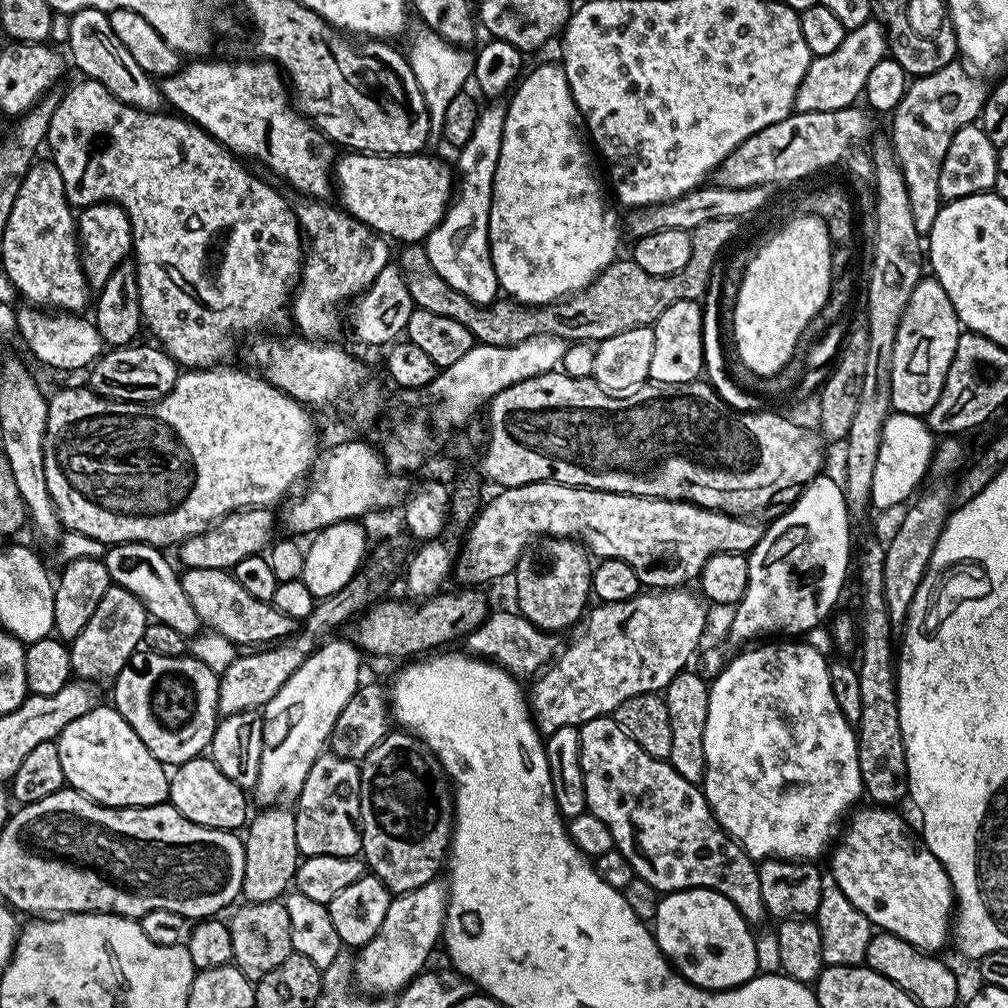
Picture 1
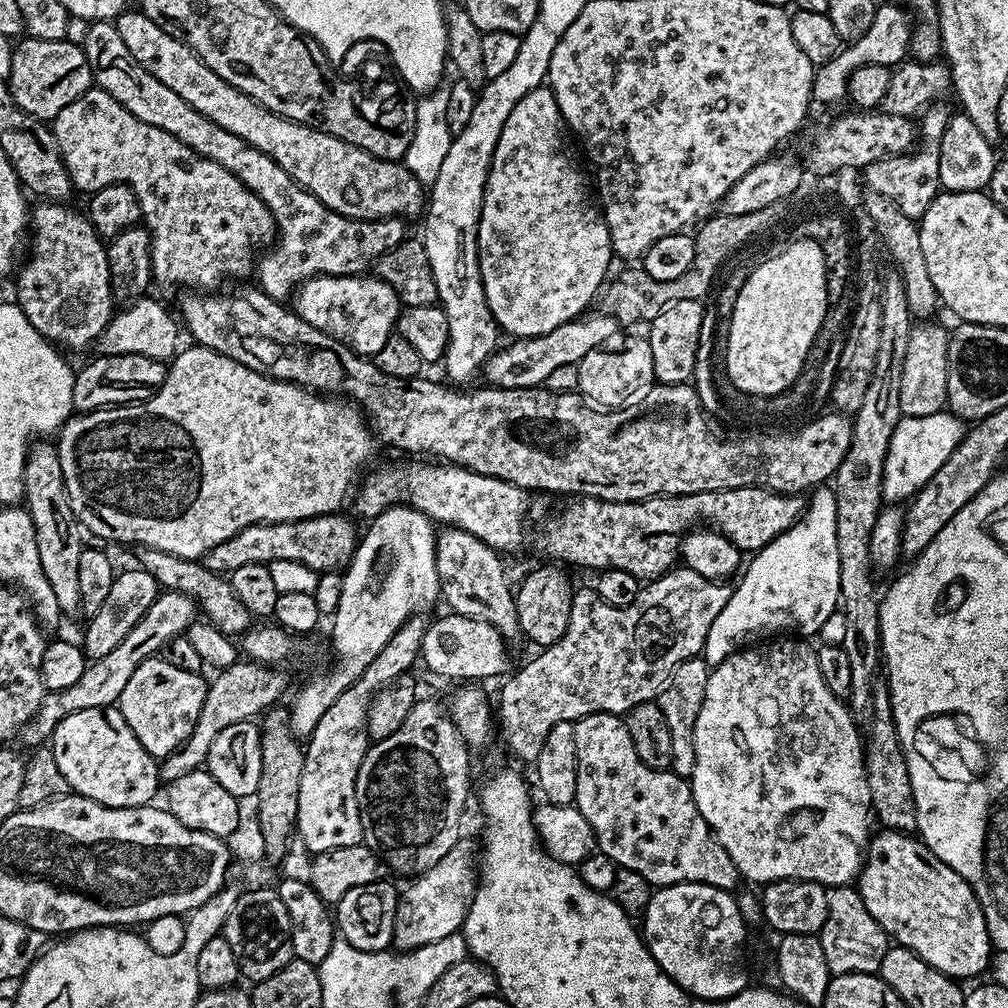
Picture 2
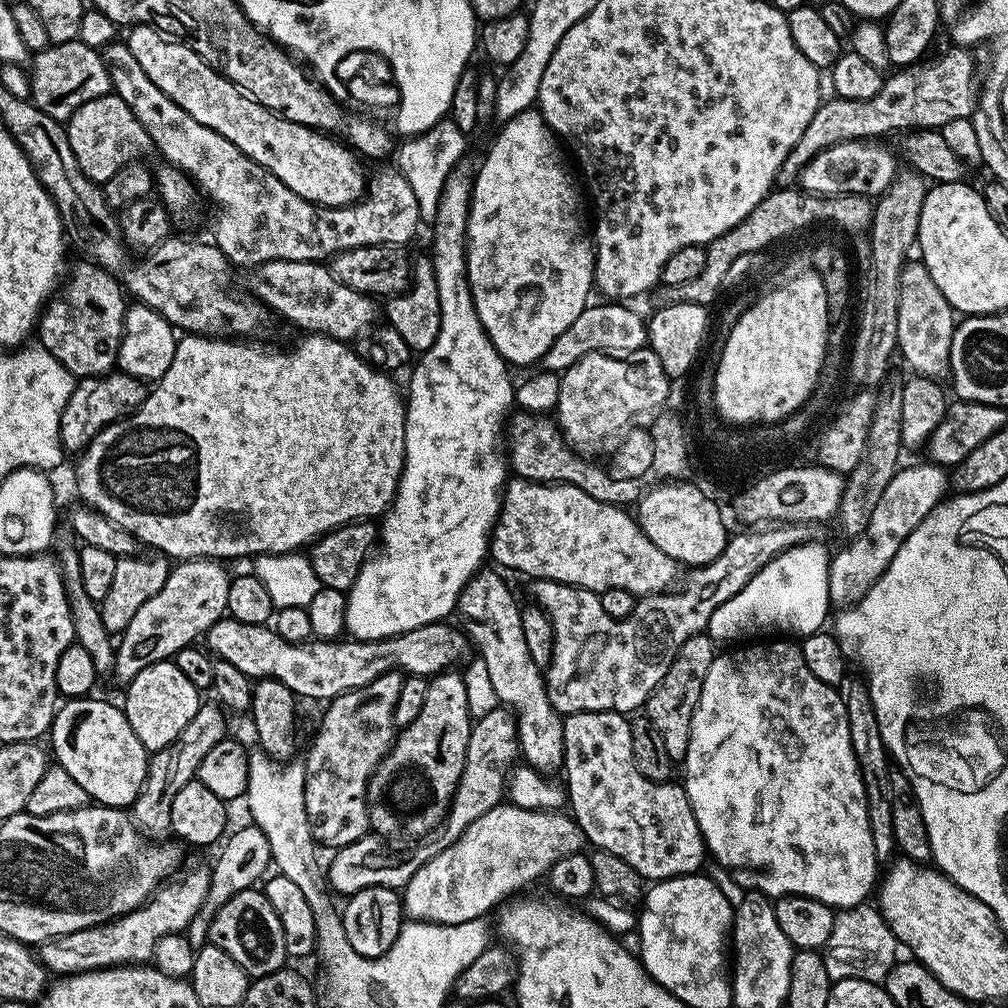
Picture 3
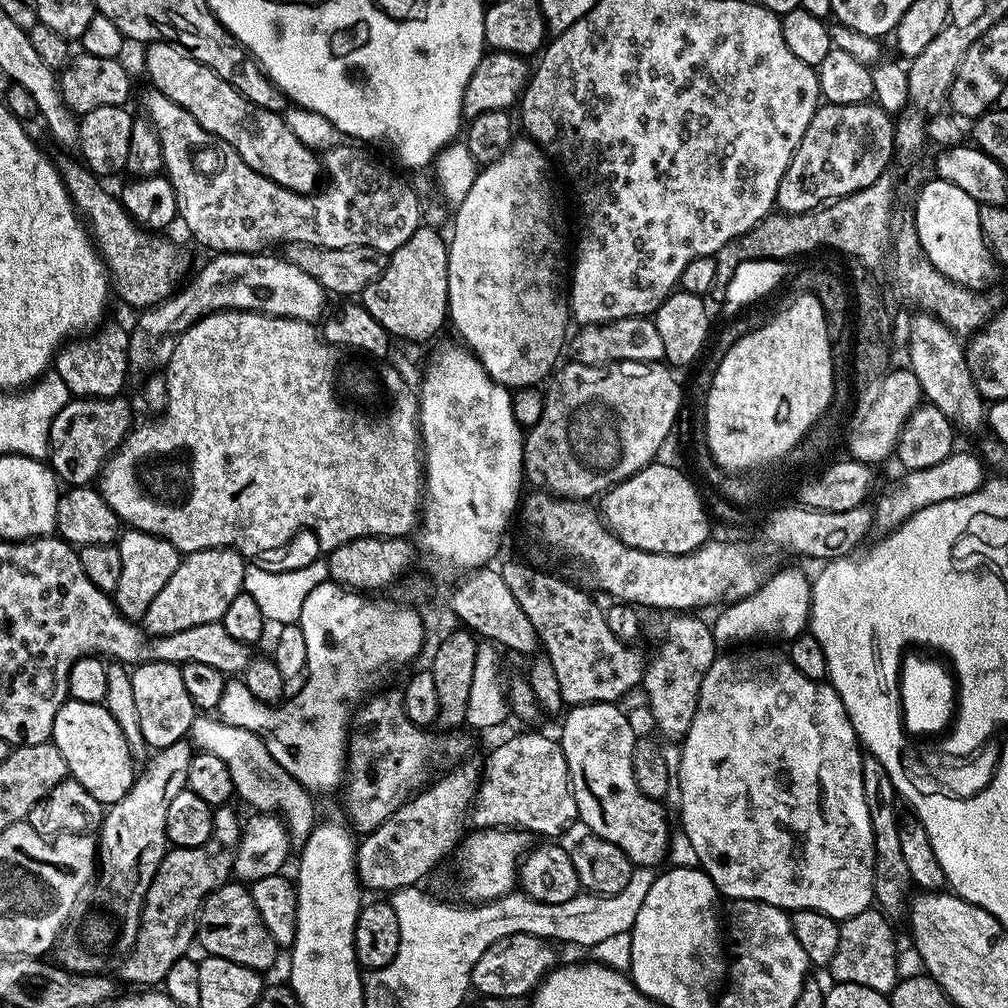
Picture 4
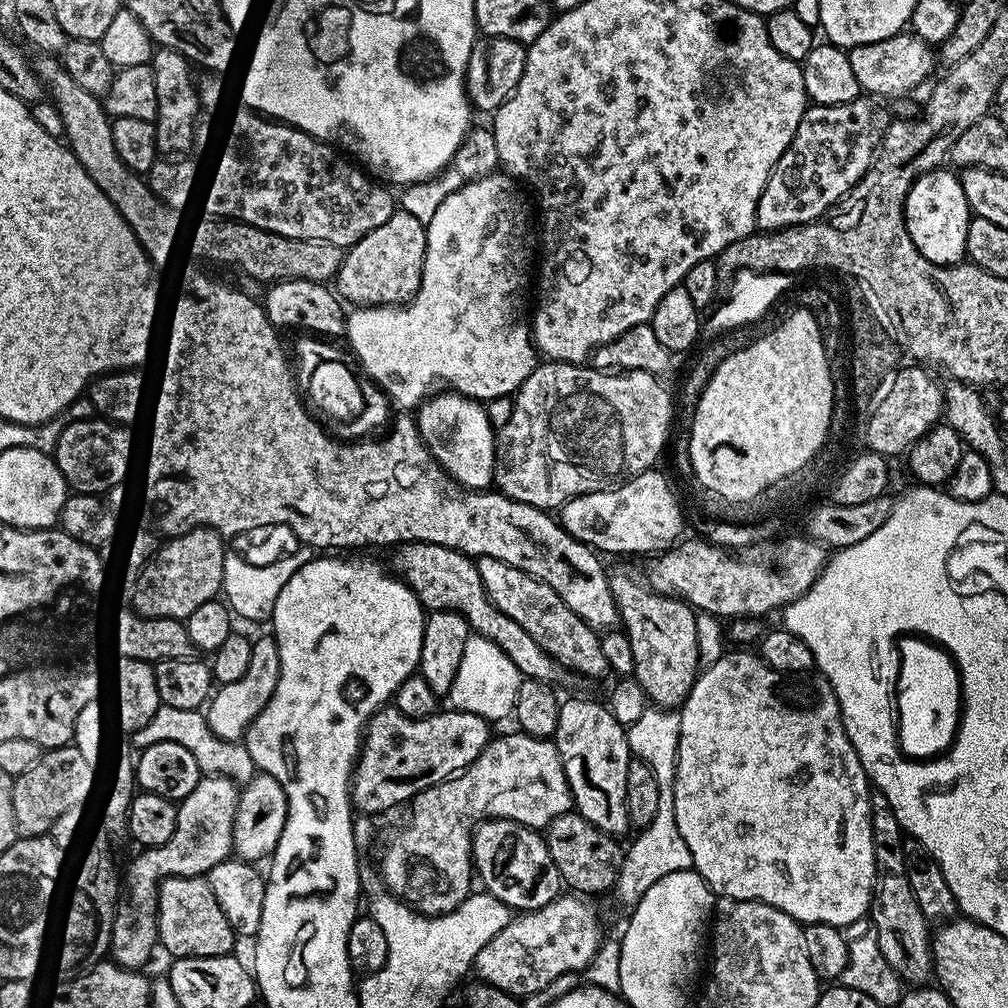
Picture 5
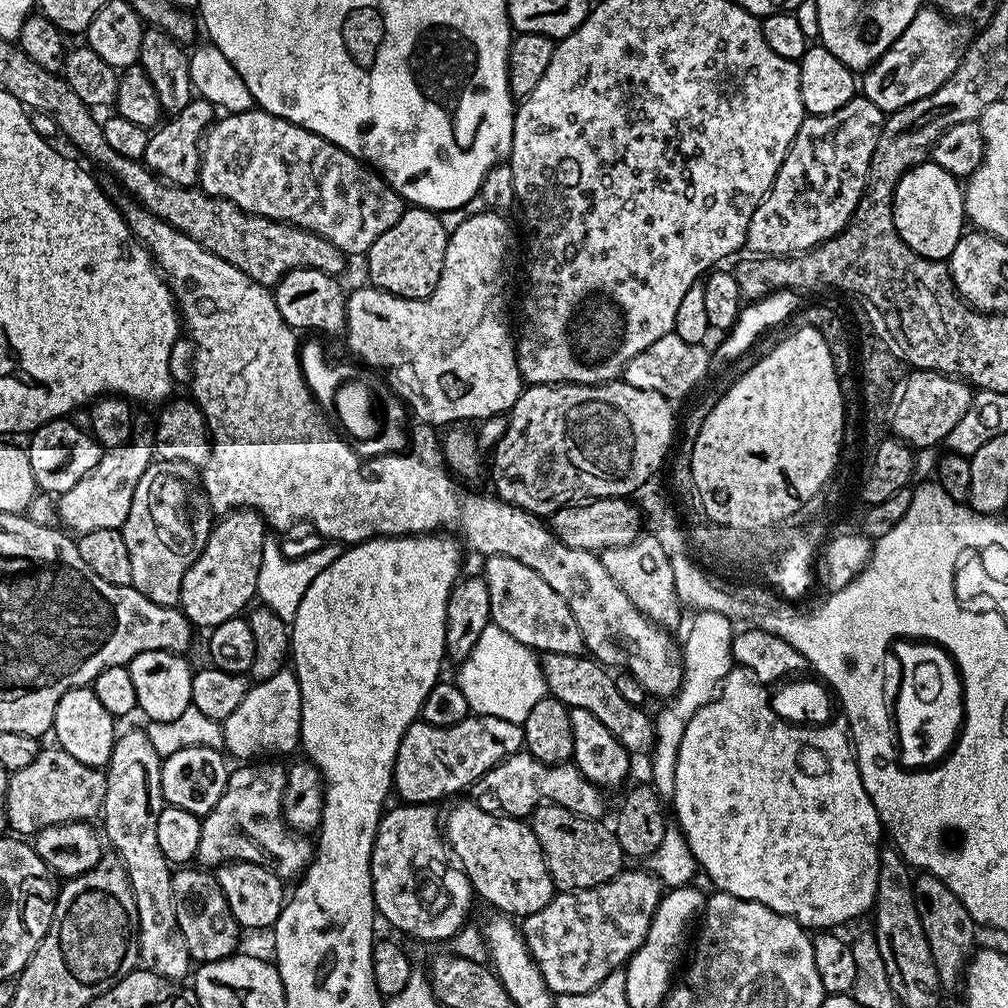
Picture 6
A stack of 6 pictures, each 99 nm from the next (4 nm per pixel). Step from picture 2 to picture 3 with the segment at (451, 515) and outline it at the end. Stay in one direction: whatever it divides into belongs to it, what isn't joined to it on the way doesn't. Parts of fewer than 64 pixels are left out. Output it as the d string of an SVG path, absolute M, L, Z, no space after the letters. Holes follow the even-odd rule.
M519 478L509 479L504 485L500 516L490 537L490 556L497 560L495 563L501 569L513 568L532 580L572 584L597 594L617 588L633 592L638 598L671 589L678 571L676 561L662 554L662 550L646 538L633 513L631 516L623 507L603 504L598 498L590 498L584 488L573 484L545 484Z

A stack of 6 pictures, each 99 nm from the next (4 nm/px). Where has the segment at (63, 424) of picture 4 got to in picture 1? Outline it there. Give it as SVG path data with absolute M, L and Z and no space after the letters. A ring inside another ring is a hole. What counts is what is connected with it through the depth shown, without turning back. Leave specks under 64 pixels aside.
M133 342L127 348L108 348L87 373L87 387L110 400L128 400L131 404L154 404L171 394L180 377L176 360L155 343Z

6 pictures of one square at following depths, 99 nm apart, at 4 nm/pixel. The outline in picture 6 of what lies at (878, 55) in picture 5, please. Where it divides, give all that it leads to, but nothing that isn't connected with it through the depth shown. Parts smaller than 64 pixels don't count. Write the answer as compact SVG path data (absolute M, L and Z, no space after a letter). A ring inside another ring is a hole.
M925 6L917 12L915 18L902 30L902 34L891 44L880 59L867 69L862 76L862 94L874 106L891 114L926 94L934 94L954 70L958 70L960 60L970 43L967 23L949 18L931 6Z

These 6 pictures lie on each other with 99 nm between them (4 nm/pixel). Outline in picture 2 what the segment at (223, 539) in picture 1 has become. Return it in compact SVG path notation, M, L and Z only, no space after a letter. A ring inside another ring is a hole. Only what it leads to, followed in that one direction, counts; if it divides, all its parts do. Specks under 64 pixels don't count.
M327 512L325 516L311 516L305 520L294 522L278 522L277 524L251 524L234 538L226 538L214 550L210 550L202 558L202 563L211 572L231 574L238 566L246 566L250 562L269 565L273 560L286 562L302 562L302 566L310 566L317 574L336 572L348 567L358 543L358 528L350 517L340 512Z

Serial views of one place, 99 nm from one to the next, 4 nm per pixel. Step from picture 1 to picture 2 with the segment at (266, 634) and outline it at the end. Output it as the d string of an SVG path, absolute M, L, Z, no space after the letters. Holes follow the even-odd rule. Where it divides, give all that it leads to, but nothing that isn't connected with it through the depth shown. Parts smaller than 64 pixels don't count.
M135 545L132 552L135 563L146 570L160 586L167 591L186 593L196 601L203 617L216 628L231 636L243 635L253 625L254 618L248 607L238 598L231 581L219 573L211 572L201 561L182 559L180 556L166 554L157 548Z

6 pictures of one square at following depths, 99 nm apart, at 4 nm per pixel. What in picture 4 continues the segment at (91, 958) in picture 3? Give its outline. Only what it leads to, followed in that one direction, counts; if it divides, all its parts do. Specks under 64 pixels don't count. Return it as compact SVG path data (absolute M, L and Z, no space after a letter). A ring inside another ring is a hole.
M232 806L217 807L212 813L212 837L209 840L193 848L173 847L164 855L144 899L138 938L119 965L121 981L136 984L132 986L163 985L170 968L189 955L188 947L196 940L200 907L215 888L229 883L233 875L241 827L242 816Z

